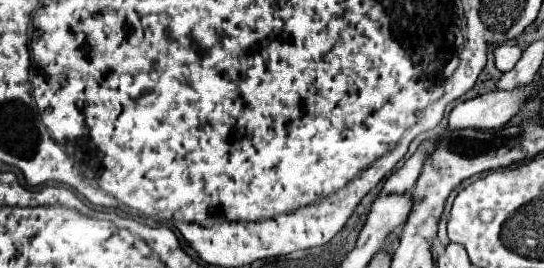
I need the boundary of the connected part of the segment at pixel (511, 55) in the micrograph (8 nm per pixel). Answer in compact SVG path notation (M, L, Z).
M500 44L494 48L494 64L500 72L508 72L520 60L522 50L516 44Z

